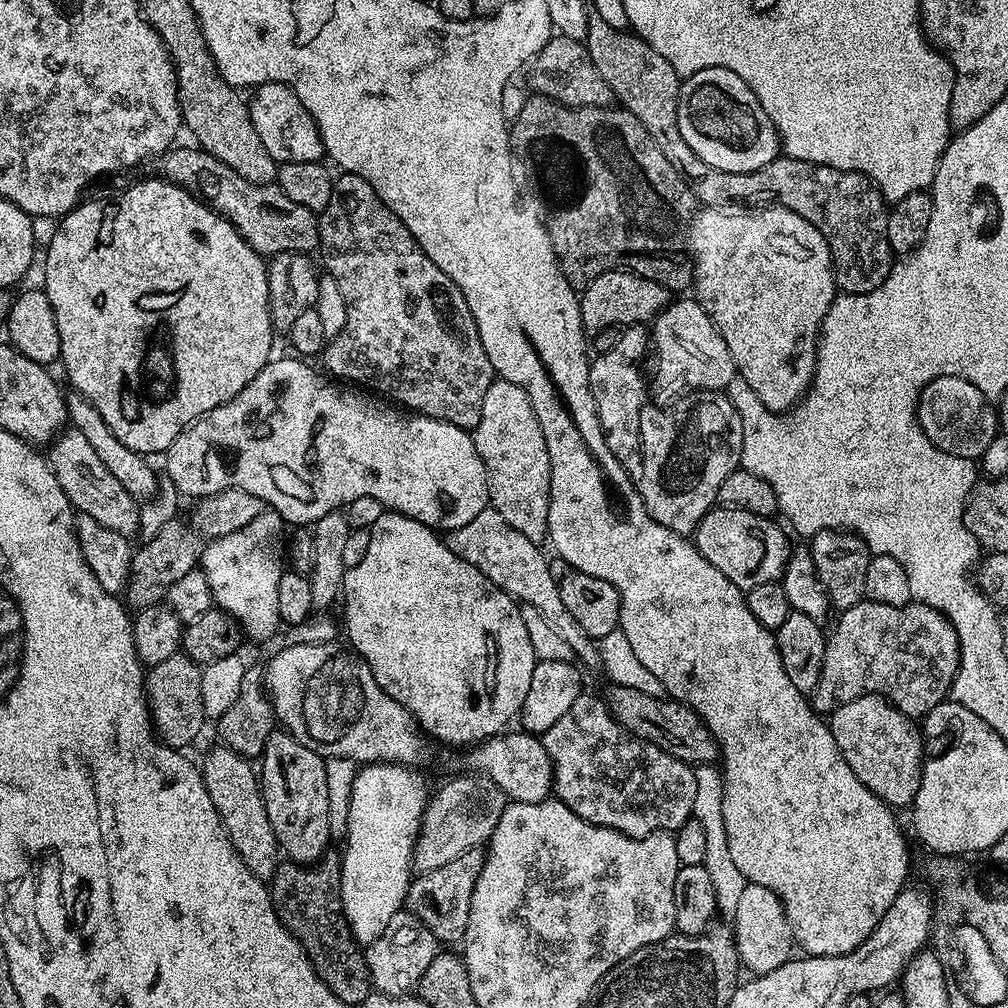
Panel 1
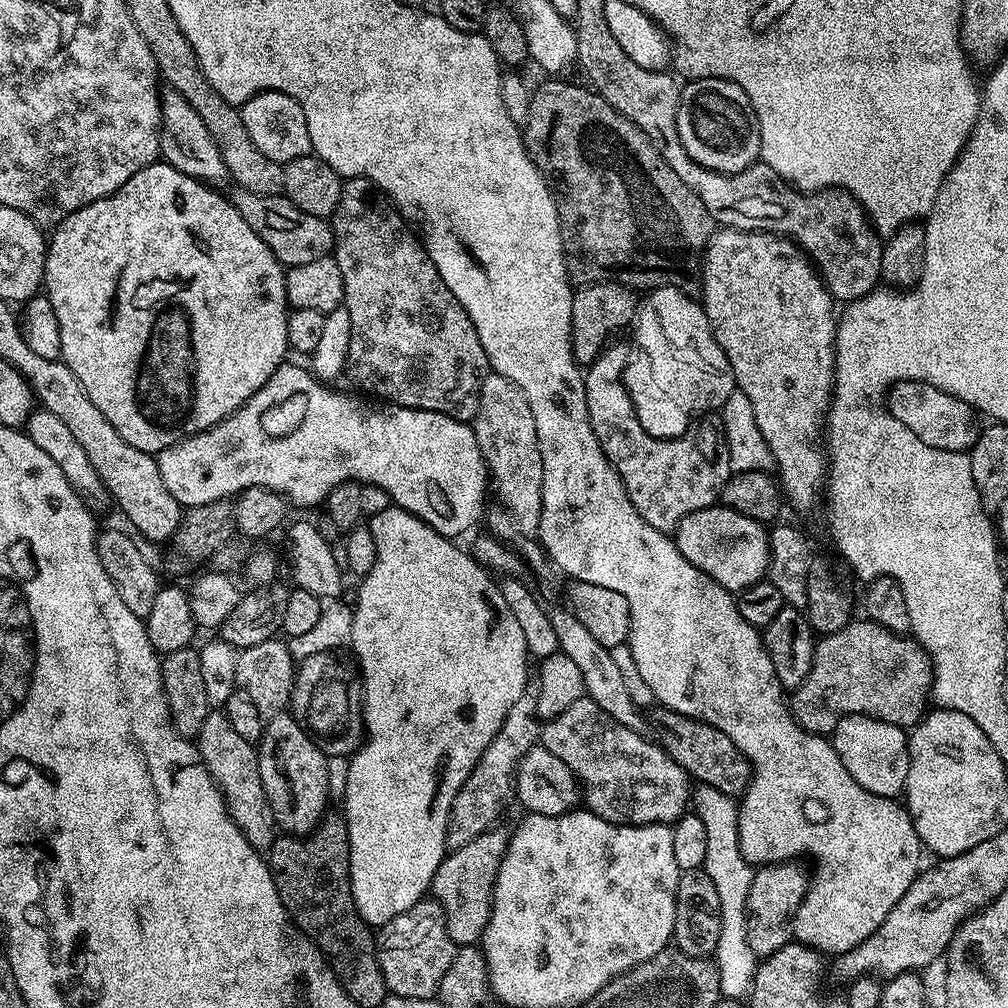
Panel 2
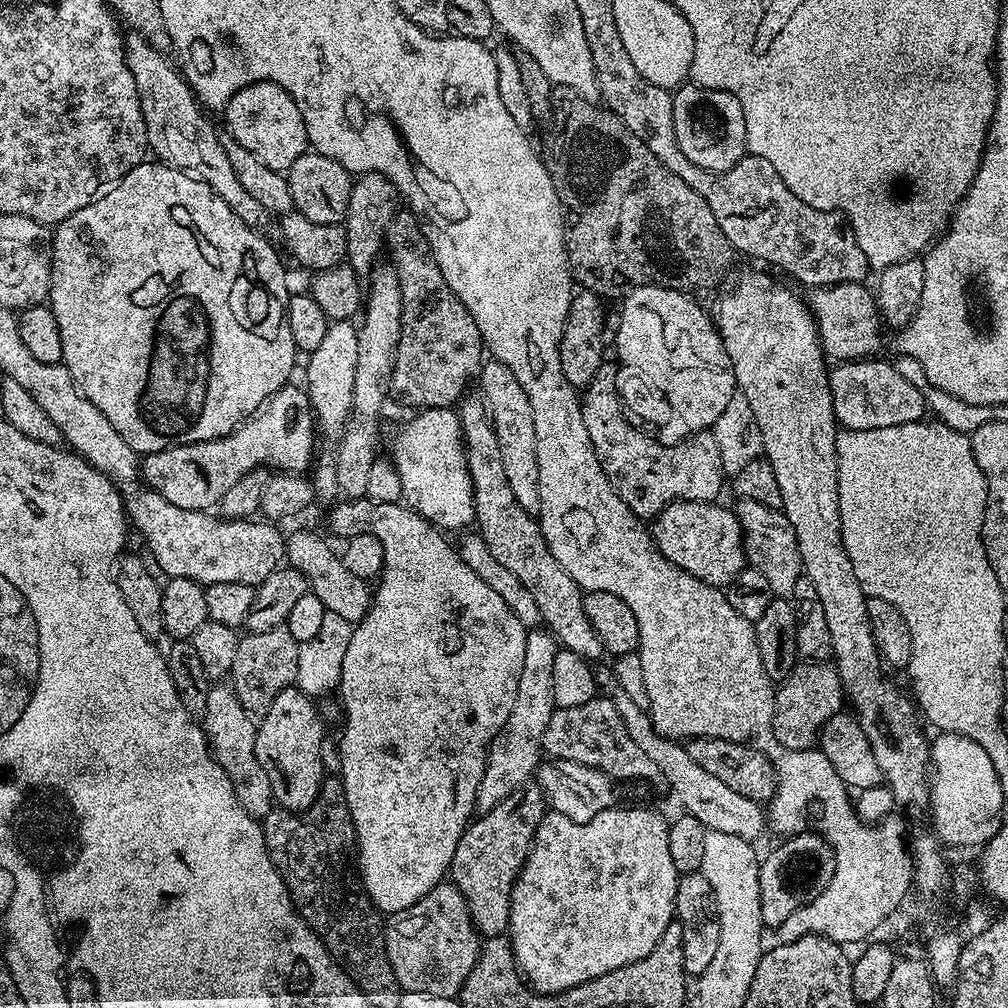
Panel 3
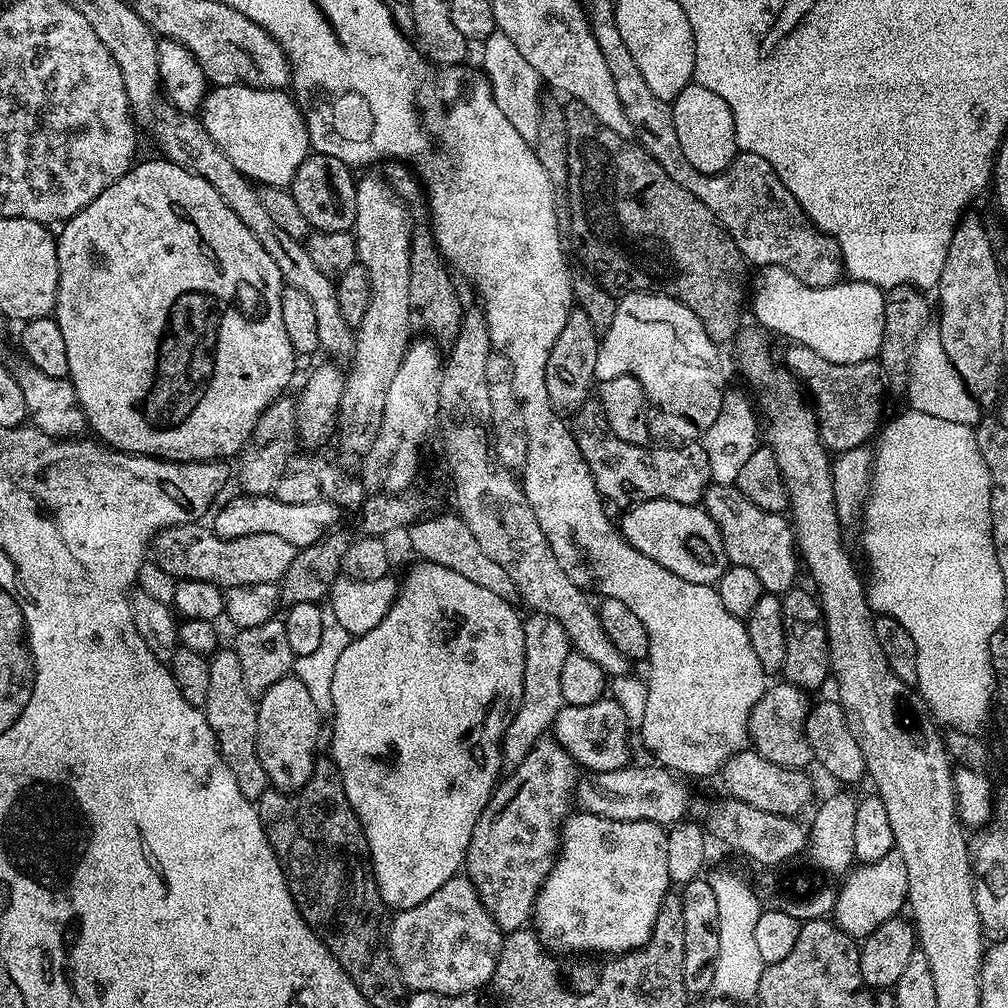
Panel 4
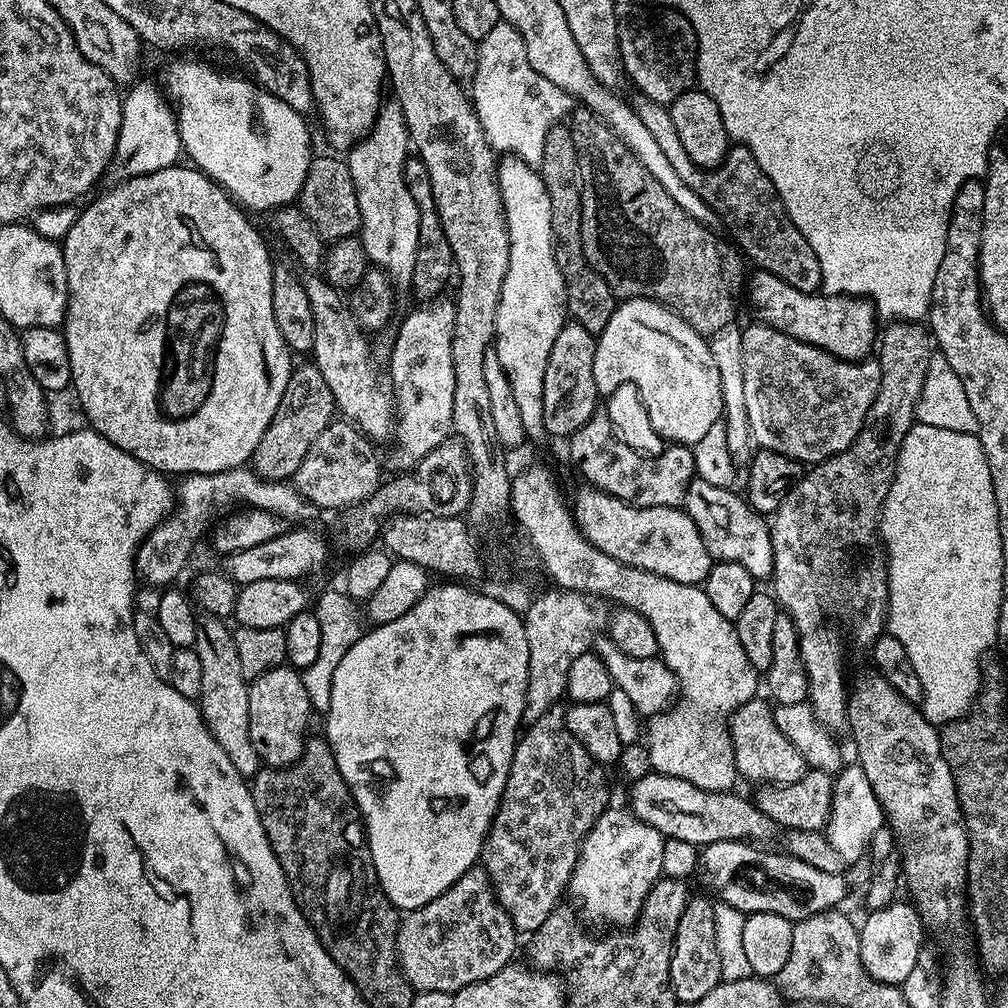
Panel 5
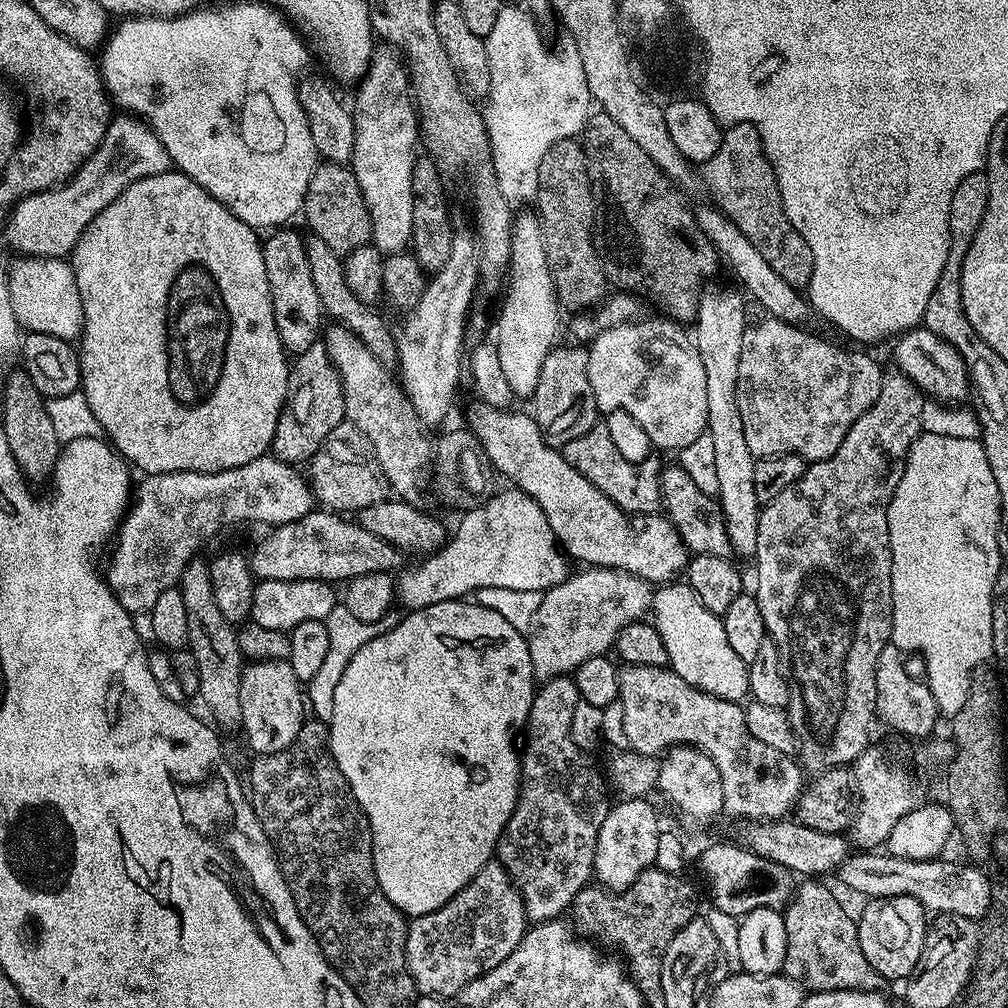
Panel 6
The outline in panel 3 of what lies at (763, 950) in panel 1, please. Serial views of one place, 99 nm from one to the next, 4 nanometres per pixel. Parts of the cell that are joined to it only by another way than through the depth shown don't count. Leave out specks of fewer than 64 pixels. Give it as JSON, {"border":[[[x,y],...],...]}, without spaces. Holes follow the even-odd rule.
{"border":[[[809,830],[795,836],[787,837],[767,857],[760,862],[758,874],[758,894],[762,902],[762,918],[769,929],[780,927],[792,912],[798,911],[801,906],[808,903],[814,896],[819,896],[820,891],[834,878],[836,869],[836,851],[824,841],[824,837]],[[796,856],[808,856],[804,864],[804,872],[808,877],[801,884],[792,881],[792,871],[796,868]]]}

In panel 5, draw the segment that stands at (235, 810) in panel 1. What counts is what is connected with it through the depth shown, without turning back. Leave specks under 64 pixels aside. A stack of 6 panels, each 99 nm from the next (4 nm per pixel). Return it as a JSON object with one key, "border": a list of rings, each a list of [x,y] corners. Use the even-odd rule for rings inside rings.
{"border":[[[201,615],[196,621],[196,643],[198,662],[202,662],[202,690],[198,707],[210,734],[222,746],[226,758],[234,765],[234,770],[245,778],[251,778],[260,771],[262,765],[250,742],[250,698],[249,681],[244,679],[242,666],[238,663],[238,646],[233,629],[227,628],[218,616]]]}

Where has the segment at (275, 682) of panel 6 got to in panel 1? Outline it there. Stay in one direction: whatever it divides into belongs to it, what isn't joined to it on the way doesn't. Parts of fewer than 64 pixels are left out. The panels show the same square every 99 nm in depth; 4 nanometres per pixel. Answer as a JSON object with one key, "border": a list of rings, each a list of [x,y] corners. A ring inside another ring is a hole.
{"border":[[[273,730],[270,738],[266,742],[262,755],[258,760],[258,779],[260,781],[260,792],[264,796],[264,805],[266,814],[270,818],[270,826],[274,826],[274,834],[280,843],[281,853],[293,864],[312,864],[319,860],[330,848],[330,833],[328,831],[328,815],[330,814],[330,793],[326,790],[326,766],[324,765],[325,757],[320,756],[314,750],[306,750],[298,738],[294,738],[290,733],[283,730]]]}

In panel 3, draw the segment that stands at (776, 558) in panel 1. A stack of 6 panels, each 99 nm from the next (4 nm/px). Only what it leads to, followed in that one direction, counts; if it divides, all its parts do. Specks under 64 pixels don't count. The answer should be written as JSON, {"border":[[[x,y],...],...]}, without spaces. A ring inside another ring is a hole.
{"border":[[[676,500],[654,517],[650,531],[656,548],[670,563],[715,588],[723,589],[746,566],[738,518],[731,507],[723,508],[720,502]]]}

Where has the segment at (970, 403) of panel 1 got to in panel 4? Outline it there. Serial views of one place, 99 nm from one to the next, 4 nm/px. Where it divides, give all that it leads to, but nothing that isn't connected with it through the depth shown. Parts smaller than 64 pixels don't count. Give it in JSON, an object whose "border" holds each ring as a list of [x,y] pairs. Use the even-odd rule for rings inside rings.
{"border":[[[793,343],[789,348],[788,364],[797,372],[795,375],[810,393],[811,403],[816,409],[816,421],[820,423],[820,437],[829,453],[839,454],[867,445],[877,435],[882,424],[880,415],[884,412],[886,389],[883,366],[876,360],[858,365],[835,365],[802,344]]]}

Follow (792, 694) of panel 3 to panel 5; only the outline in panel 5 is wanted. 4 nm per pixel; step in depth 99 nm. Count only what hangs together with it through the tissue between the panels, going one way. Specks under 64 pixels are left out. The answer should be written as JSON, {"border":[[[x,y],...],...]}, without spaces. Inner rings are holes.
{"border":[[[753,698],[736,709],[732,713],[727,725],[728,734],[732,738],[733,765],[737,773],[741,772],[748,780],[753,780],[753,785],[763,786],[765,784],[789,784],[795,780],[801,780],[806,771],[806,765],[802,754],[794,750],[794,746],[784,737],[782,730],[778,730],[774,708],[767,699]]]}

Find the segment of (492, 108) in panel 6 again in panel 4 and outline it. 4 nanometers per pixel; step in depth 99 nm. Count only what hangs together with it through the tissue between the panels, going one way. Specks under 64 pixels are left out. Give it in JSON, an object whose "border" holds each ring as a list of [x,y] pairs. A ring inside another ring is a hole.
{"border":[[[502,31],[491,32],[482,41],[482,48],[484,48],[484,53],[480,56],[481,62],[484,63],[482,71],[488,79],[489,86],[492,87],[494,102],[498,102],[498,110],[506,114],[510,126],[514,126],[514,130],[518,130],[518,134],[522,134],[524,140],[535,142],[538,138],[538,118],[542,107],[542,99],[540,100],[542,81],[539,74],[534,70],[534,66],[530,66],[530,62],[526,62],[526,58],[522,58],[518,46],[514,46],[514,42],[510,42],[510,38],[506,38]]]}

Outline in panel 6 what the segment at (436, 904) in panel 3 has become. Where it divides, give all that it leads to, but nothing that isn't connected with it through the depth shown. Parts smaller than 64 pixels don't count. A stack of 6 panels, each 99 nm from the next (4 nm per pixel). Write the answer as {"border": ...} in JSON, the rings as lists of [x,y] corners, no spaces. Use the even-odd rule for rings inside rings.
{"border":[[[493,858],[450,902],[430,914],[411,917],[406,934],[406,966],[420,996],[453,996],[474,978],[494,970],[522,942],[530,921],[522,894]]]}

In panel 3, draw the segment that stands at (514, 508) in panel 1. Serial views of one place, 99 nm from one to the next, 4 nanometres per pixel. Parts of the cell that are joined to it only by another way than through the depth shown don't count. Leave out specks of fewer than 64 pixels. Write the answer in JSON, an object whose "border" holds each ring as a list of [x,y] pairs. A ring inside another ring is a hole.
{"border":[[[489,359],[481,367],[479,384],[479,395],[488,411],[492,430],[498,440],[498,450],[502,454],[502,470],[506,470],[506,482],[510,482],[510,490],[514,493],[514,498],[518,498],[518,506],[535,513],[540,506],[540,495],[534,414],[530,410],[530,398],[526,398],[526,390],[522,390],[518,378],[510,374],[508,367],[493,359]]]}

